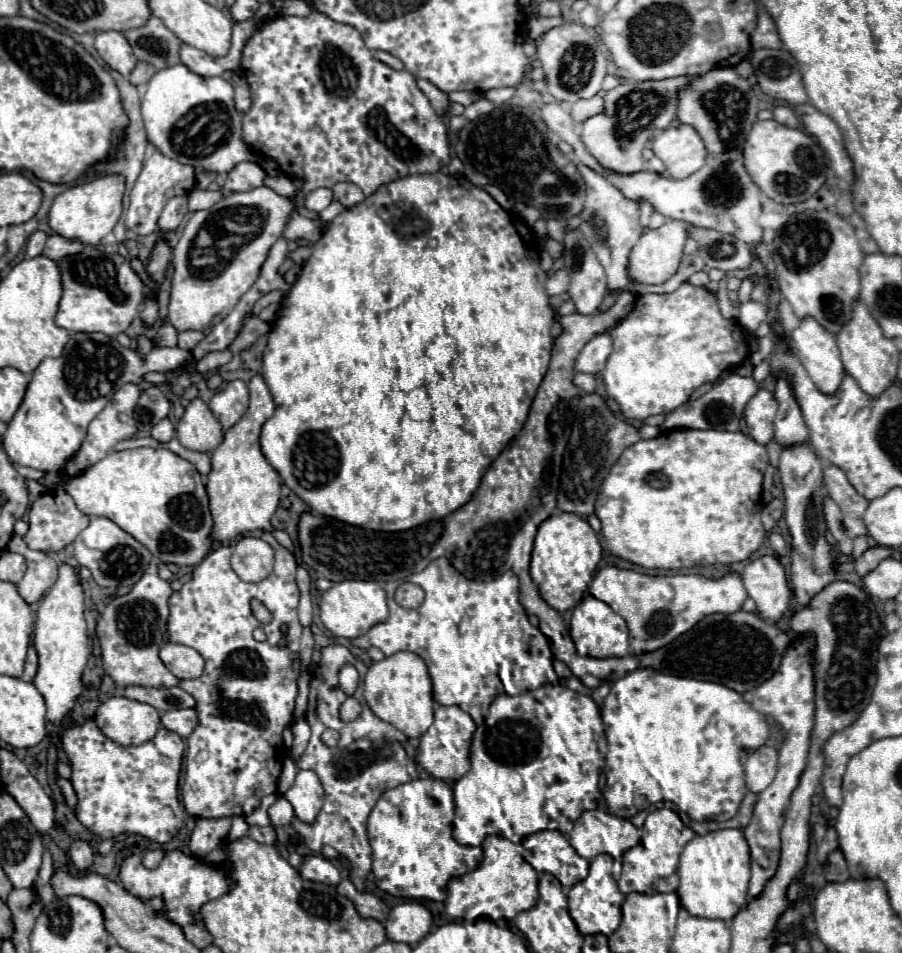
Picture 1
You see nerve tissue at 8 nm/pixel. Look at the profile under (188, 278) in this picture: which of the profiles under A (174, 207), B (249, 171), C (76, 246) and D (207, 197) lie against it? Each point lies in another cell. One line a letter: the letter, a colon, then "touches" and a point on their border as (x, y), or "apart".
A: touches (183, 222)
B: touches (242, 191)
C: apart
D: touches (212, 205)

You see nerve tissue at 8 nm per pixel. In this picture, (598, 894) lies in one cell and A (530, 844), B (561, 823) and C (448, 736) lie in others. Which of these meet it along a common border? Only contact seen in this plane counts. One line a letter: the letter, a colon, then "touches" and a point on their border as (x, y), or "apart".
A: touches (578, 881)
B: apart
C: apart

